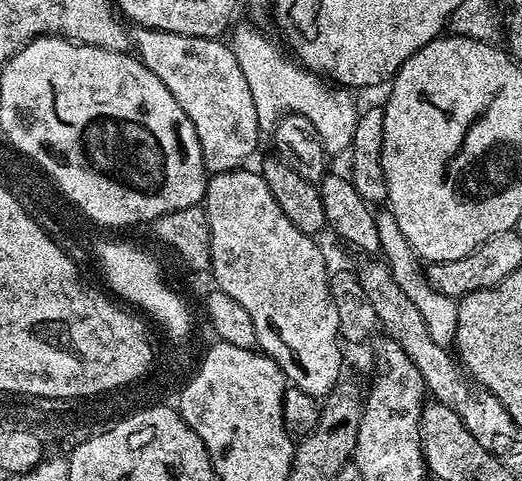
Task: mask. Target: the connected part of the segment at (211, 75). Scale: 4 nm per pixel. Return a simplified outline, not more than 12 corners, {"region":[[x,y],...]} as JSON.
{"region":[[137,26],[135,54],[190,117],[204,170],[262,128],[231,46]]}

